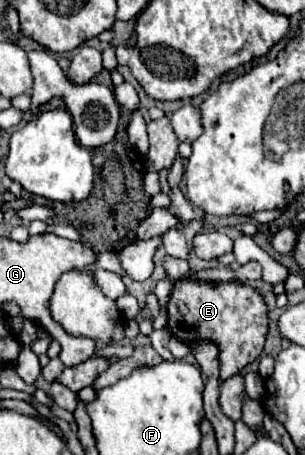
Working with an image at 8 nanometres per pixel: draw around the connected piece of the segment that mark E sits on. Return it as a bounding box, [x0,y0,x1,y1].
[167,280,269,380]

